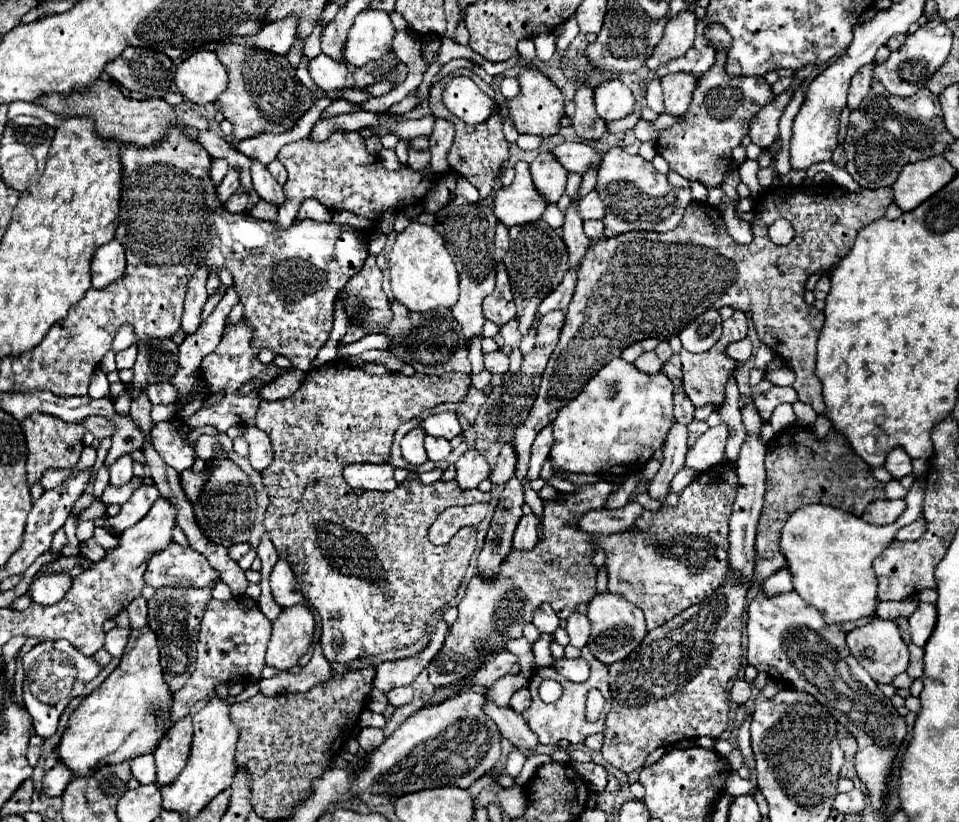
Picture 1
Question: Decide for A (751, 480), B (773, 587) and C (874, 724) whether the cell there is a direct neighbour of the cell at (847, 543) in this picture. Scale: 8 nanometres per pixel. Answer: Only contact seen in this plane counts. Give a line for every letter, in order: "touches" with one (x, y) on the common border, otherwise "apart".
A: apart
B: touches (791, 577)
C: touches (815, 607)

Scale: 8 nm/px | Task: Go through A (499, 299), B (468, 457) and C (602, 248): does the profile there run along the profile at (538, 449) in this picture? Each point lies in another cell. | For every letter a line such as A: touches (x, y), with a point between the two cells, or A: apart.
A: apart
B: apart
C: touches (530, 449)

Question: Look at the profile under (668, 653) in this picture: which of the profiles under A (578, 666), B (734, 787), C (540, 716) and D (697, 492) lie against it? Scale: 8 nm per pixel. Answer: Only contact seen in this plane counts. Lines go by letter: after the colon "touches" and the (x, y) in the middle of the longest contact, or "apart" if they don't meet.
A: apart
B: apart
C: touches (609, 680)
D: touches (691, 604)

